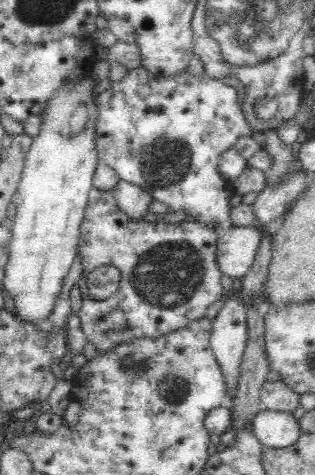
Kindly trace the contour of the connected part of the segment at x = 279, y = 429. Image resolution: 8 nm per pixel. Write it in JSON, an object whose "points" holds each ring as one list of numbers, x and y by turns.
{"points":[[260,409,251,419,251,430,262,446,281,448,298,439,297,419,290,412]]}

